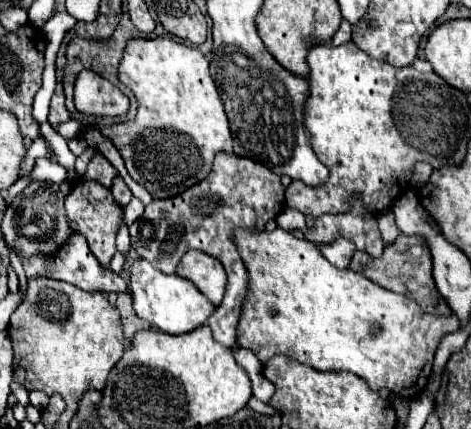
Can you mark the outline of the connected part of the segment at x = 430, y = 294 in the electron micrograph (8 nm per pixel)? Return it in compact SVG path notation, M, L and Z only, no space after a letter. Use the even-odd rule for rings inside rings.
M398 235L392 245L384 247L382 257L374 259L364 251L356 251L352 255L352 261L348 269L362 273L364 277L372 279L378 285L384 285L386 289L392 289L394 293L402 293L406 297L412 297L420 303L420 307L426 313L436 313L436 315L452 315L450 305L444 301L444 297L438 293L434 279L432 279L432 255L424 243L422 237L406 237Z

